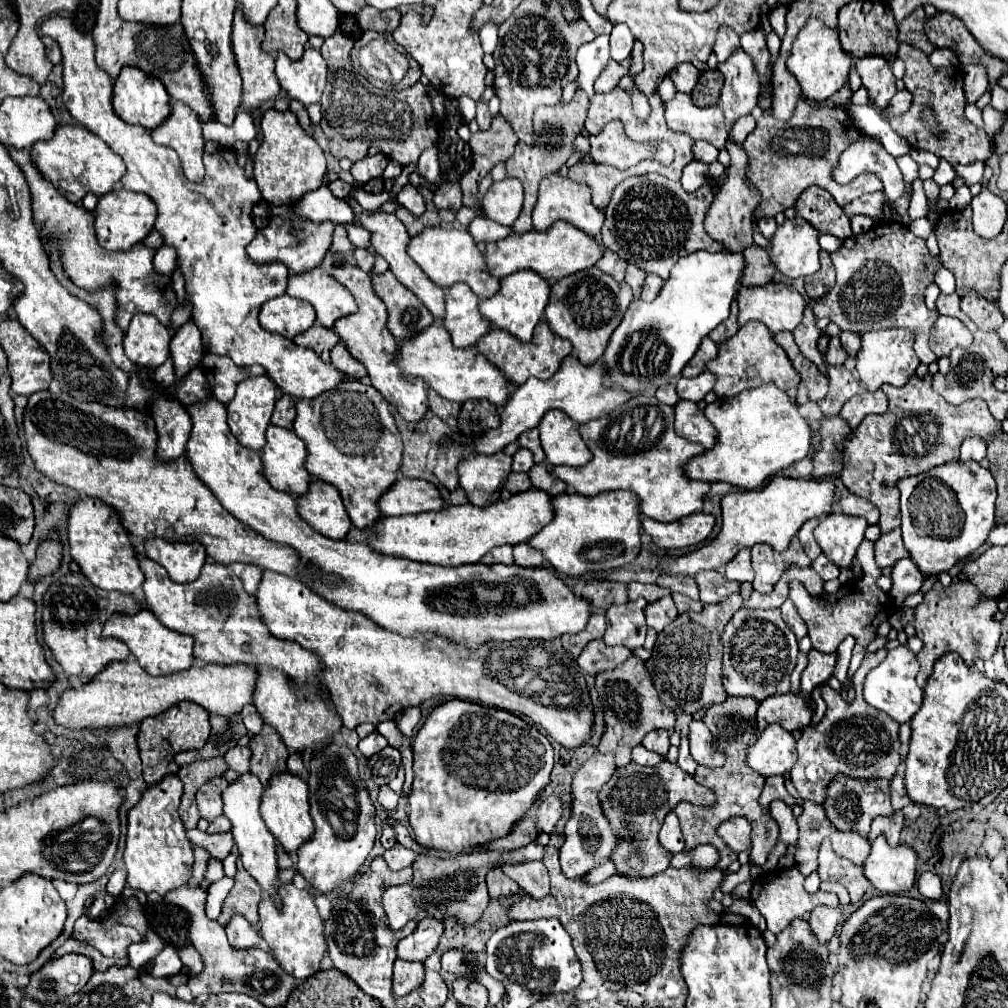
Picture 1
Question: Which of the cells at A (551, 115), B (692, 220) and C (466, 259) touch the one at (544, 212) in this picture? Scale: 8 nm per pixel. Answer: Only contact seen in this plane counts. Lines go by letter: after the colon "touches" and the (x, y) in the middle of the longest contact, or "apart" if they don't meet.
A: touches (537, 197)
B: touches (603, 223)
C: apart

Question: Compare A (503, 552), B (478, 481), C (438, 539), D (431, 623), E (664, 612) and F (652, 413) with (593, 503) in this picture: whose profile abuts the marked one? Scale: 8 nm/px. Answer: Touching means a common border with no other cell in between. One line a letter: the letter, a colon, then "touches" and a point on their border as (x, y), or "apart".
A: apart
B: apart
C: touches (548, 522)
D: touches (555, 571)
E: apart
F: touches (616, 490)

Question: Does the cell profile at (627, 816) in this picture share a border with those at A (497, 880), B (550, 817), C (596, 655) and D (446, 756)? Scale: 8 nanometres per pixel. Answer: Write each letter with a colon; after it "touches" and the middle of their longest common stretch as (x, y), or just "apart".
A: apart
B: apart
C: apart
D: apart

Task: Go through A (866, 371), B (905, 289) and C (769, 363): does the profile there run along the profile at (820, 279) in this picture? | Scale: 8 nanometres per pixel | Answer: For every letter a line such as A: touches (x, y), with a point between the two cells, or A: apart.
A: apart
B: touches (835, 276)
C: apart

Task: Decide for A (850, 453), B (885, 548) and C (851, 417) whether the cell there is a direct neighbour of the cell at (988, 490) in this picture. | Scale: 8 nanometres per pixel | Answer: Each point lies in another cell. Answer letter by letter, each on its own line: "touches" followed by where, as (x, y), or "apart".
A: touches (913, 475)
B: touches (904, 544)
C: apart

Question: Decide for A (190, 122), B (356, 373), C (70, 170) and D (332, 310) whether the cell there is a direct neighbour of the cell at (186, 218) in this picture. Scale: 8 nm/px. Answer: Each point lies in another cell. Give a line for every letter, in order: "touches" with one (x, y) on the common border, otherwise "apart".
A: touches (179, 160)
B: touches (340, 370)
C: touches (107, 146)
D: touches (287, 284)

